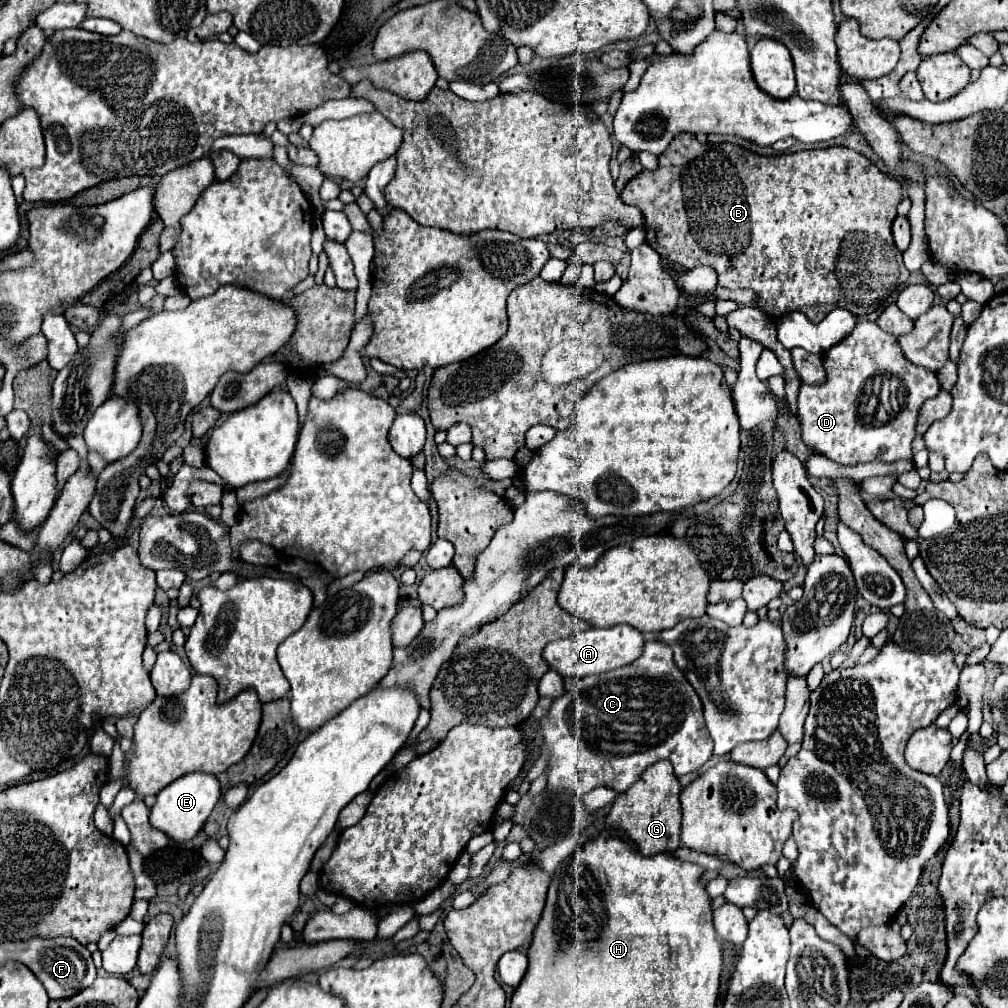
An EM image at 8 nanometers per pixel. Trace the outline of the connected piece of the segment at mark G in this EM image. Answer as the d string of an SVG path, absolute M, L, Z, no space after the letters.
M660 761L658 765L648 767L640 779L630 785L630 789L616 797L610 815L604 821L602 829L614 829L632 839L638 851L646 857L672 853L680 847L680 785L674 777L672 763Z

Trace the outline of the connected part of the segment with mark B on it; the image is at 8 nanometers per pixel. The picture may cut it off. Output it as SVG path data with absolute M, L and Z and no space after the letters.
M680 135L672 141L672 145L666 149L666 153L660 157L660 167L656 171L644 171L638 177L634 177L622 191L622 201L626 205L634 205L644 215L644 231L646 231L646 243L662 257L672 263L680 263L682 267L698 267L698 265L710 265L718 273L720 287L726 289L752 289L758 299L754 305L758 305L760 311L764 311L766 317L772 321L782 319L788 313L802 311L812 323L820 323L824 315L828 315L834 307L844 307L852 311L854 315L862 315L866 311L872 313L880 307L880 303L896 291L896 287L904 285L908 281L908 269L902 263L902 253L896 249L890 223L896 219L896 207L904 199L902 185L890 177L888 173L882 173L868 157L848 149L848 147L828 147L828 149L814 149L814 151L798 151L778 157L760 157L746 149L740 149L732 143L720 143L720 145L702 145L692 135Z

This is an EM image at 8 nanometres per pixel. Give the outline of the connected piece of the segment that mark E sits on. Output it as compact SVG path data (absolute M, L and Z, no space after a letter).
M188 773L158 793L156 803L150 809L150 825L156 827L158 831L164 831L170 839L174 839L178 843L190 841L200 833L200 829L204 827L204 823L206 823L208 815L212 813L218 799L220 799L220 783L214 775L208 775L208 773L190 775Z

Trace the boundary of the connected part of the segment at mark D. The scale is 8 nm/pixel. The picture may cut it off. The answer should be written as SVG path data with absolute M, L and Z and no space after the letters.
M860 321L848 339L834 345L824 357L828 381L824 385L802 385L798 395L798 421L802 429L802 441L810 453L828 457L836 463L854 465L866 461L896 463L900 459L912 461L912 441L916 437L918 415L924 401L940 393L940 381L934 371L914 367L898 347L894 335L884 333L876 323Z

